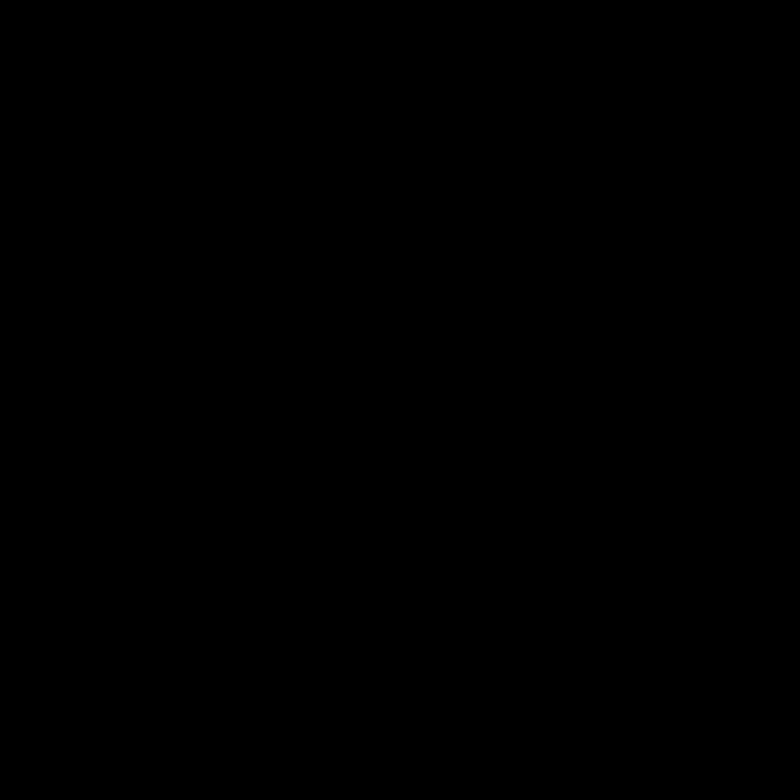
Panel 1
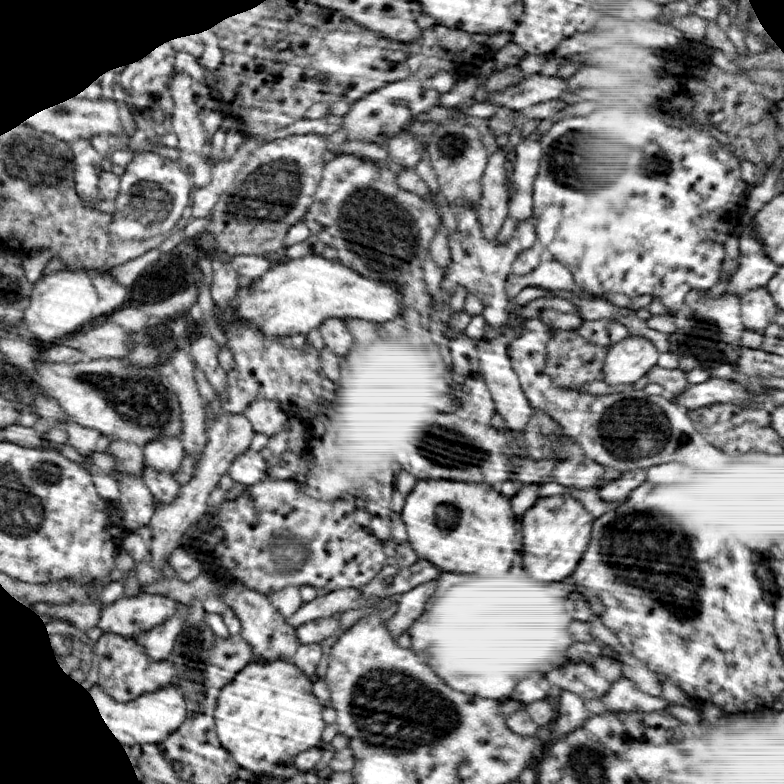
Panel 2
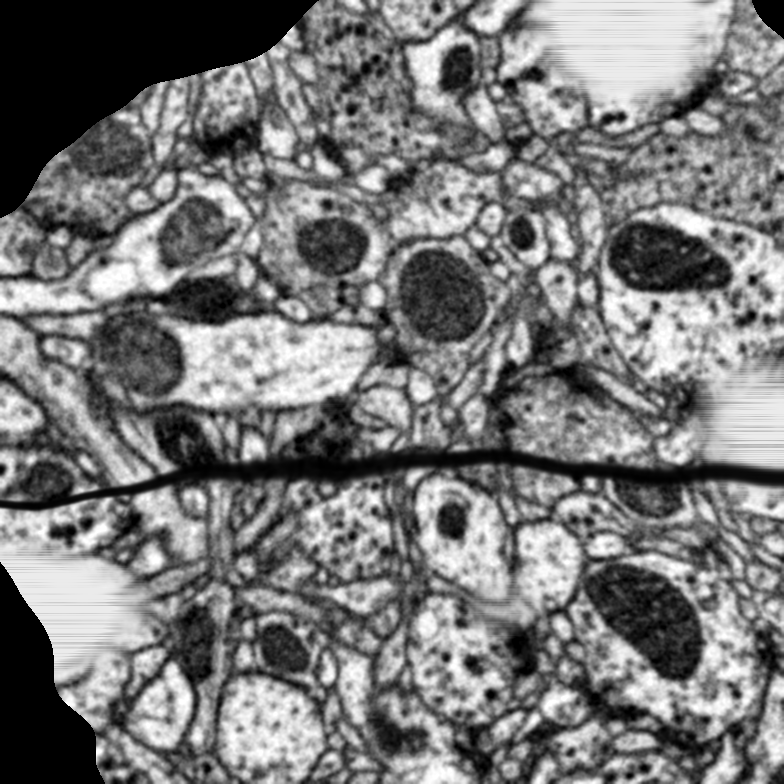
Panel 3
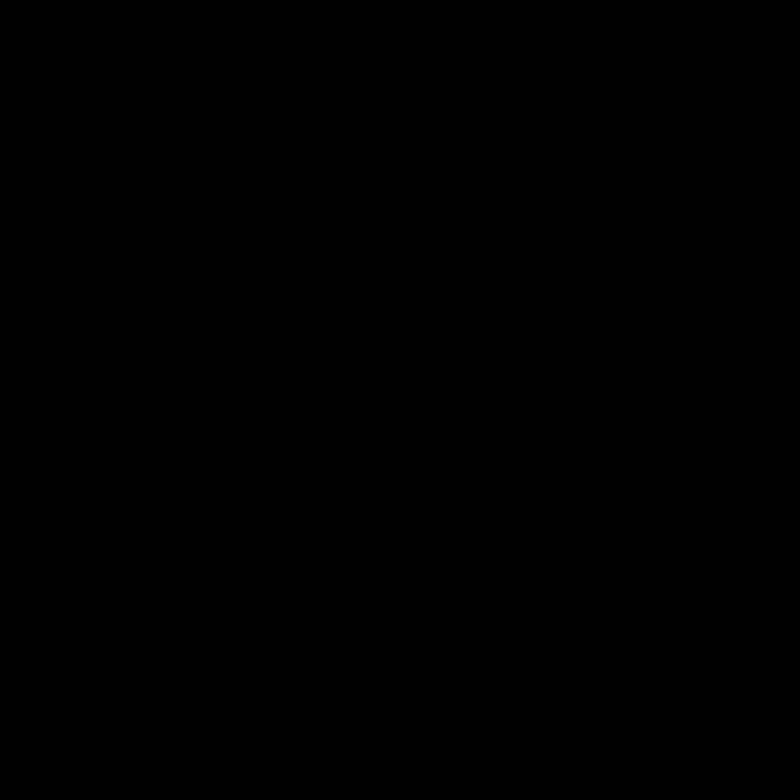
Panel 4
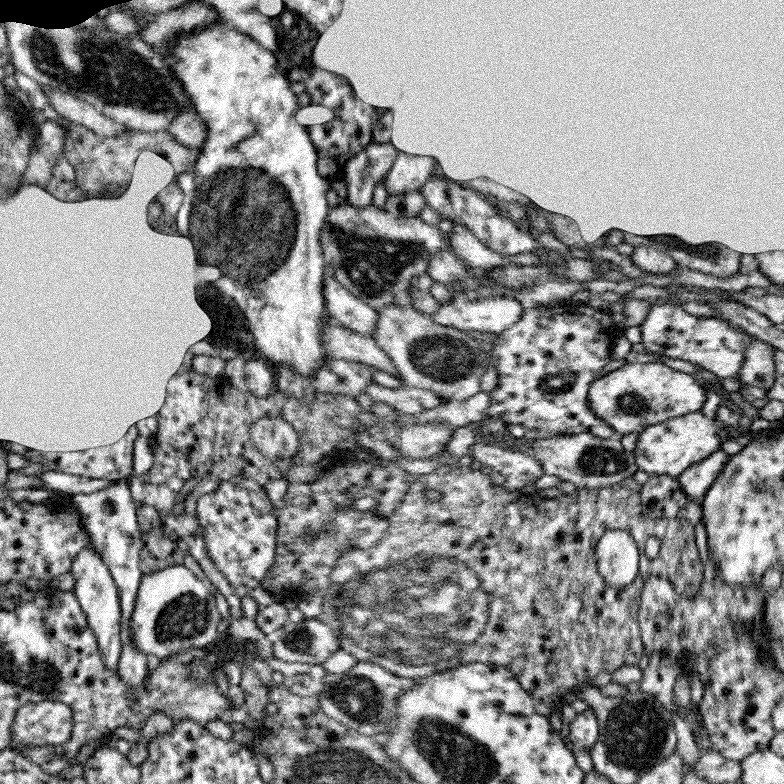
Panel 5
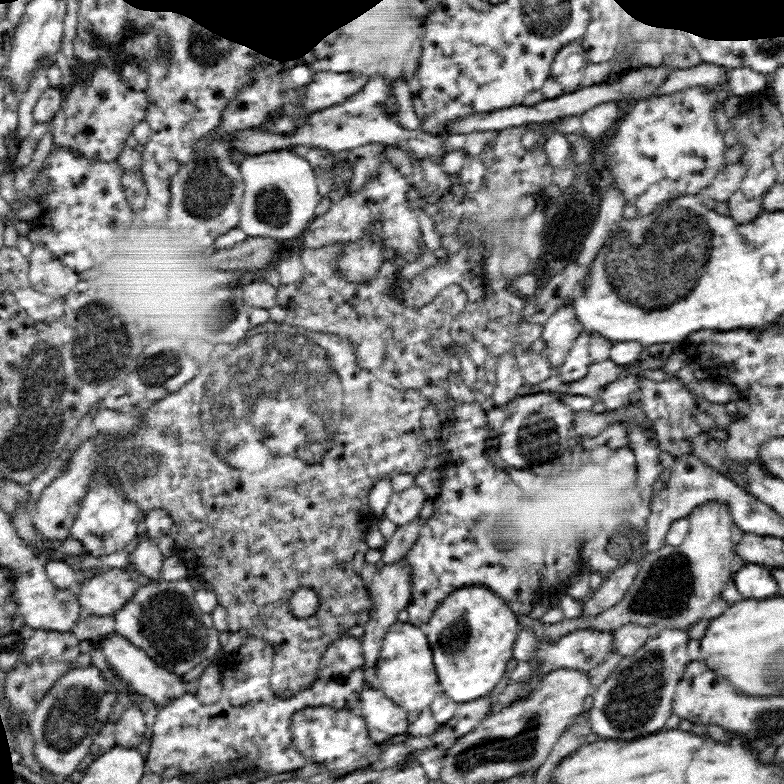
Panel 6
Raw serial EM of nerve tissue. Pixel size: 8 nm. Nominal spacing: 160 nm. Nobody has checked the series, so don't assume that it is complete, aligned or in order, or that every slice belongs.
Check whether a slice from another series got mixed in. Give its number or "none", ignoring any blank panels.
none

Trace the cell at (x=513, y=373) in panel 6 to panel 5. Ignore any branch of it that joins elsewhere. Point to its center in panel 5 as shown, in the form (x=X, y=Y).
(x=408, y=399)

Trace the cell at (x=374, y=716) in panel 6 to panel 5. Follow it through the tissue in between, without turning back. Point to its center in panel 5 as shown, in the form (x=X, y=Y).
(x=697, y=479)

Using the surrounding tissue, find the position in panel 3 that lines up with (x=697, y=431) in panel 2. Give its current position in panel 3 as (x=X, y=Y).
(x=707, y=510)

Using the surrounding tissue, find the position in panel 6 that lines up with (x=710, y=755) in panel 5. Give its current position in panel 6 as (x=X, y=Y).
(x=144, y=702)

